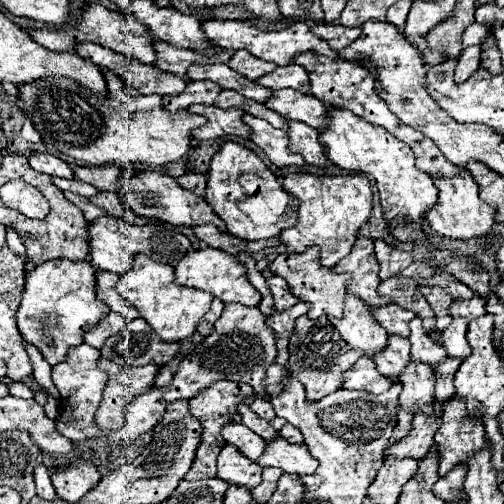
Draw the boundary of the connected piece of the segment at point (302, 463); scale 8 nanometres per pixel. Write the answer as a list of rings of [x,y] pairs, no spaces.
[[[284,438],[268,442],[260,466],[274,466],[288,474],[312,474],[316,460],[310,456],[306,444],[290,444]]]

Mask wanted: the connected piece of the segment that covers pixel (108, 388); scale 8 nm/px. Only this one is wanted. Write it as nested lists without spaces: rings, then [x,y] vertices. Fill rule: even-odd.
[[[106,358],[98,360],[98,368],[108,374],[108,382],[104,386],[104,398],[100,402],[100,410],[96,414],[96,424],[100,428],[116,430],[124,424],[126,406],[138,398],[140,394],[152,388],[160,368],[154,364],[148,366],[118,366]]]

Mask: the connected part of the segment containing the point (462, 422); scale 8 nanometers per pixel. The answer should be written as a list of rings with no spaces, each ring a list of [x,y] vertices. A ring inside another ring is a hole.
[[[454,396],[444,406],[436,442],[442,448],[438,476],[444,478],[456,464],[468,464],[472,454],[480,452],[486,442],[486,432],[480,422],[470,418],[464,402]]]

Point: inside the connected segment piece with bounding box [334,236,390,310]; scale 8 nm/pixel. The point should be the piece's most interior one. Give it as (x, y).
(361, 264)

